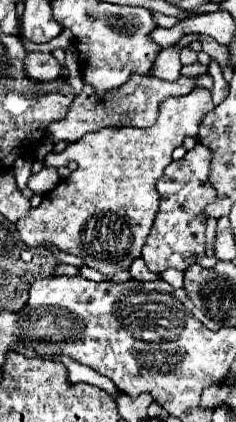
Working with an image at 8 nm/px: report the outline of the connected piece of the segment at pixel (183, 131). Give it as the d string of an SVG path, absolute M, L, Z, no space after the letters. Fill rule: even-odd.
M194 89L184 97L168 97L162 101L158 109L158 121L150 129L102 129L98 133L84 135L74 145L68 145L64 155L72 157L78 163L78 169L70 173L68 179L62 179L52 191L48 191L42 203L36 209L30 209L22 221L16 221L16 229L20 231L24 243L30 247L42 247L46 241L52 241L60 251L78 255L88 267L104 275L128 269L130 263L140 257L140 251L158 213L158 177L172 163L172 151L182 145L184 137L194 137L198 133L204 115L212 109L214 103L210 99L210 91Z

